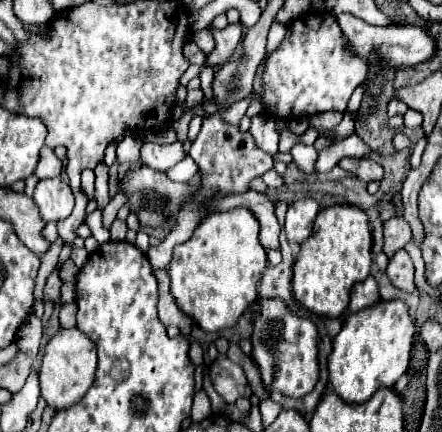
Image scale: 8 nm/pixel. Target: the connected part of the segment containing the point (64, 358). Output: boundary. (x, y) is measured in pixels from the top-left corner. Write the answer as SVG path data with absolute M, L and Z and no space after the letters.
M77 328L71 330L59 330L47 344L43 364L39 368L39 384L41 384L41 396L47 400L47 404L55 410L71 408L77 404L85 392L91 388L95 380L95 368L97 368L97 350L95 344Z

